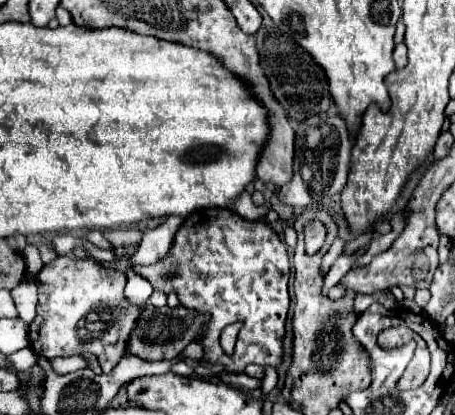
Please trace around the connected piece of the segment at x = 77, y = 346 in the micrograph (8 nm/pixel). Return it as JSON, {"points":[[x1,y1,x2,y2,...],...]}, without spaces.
{"points":[[57,256,51,264,45,264,41,268,41,272,35,276,35,282,39,286,39,304,37,316,29,324,31,348,43,358,93,352,103,372,109,374,115,368,115,364,119,364,121,356,127,354,127,336,131,336,131,332,135,330,135,320,139,320,139,312,143,312,143,306,129,302,123,294,125,274,115,268,105,268,103,264,91,258,77,260,73,256]]}

